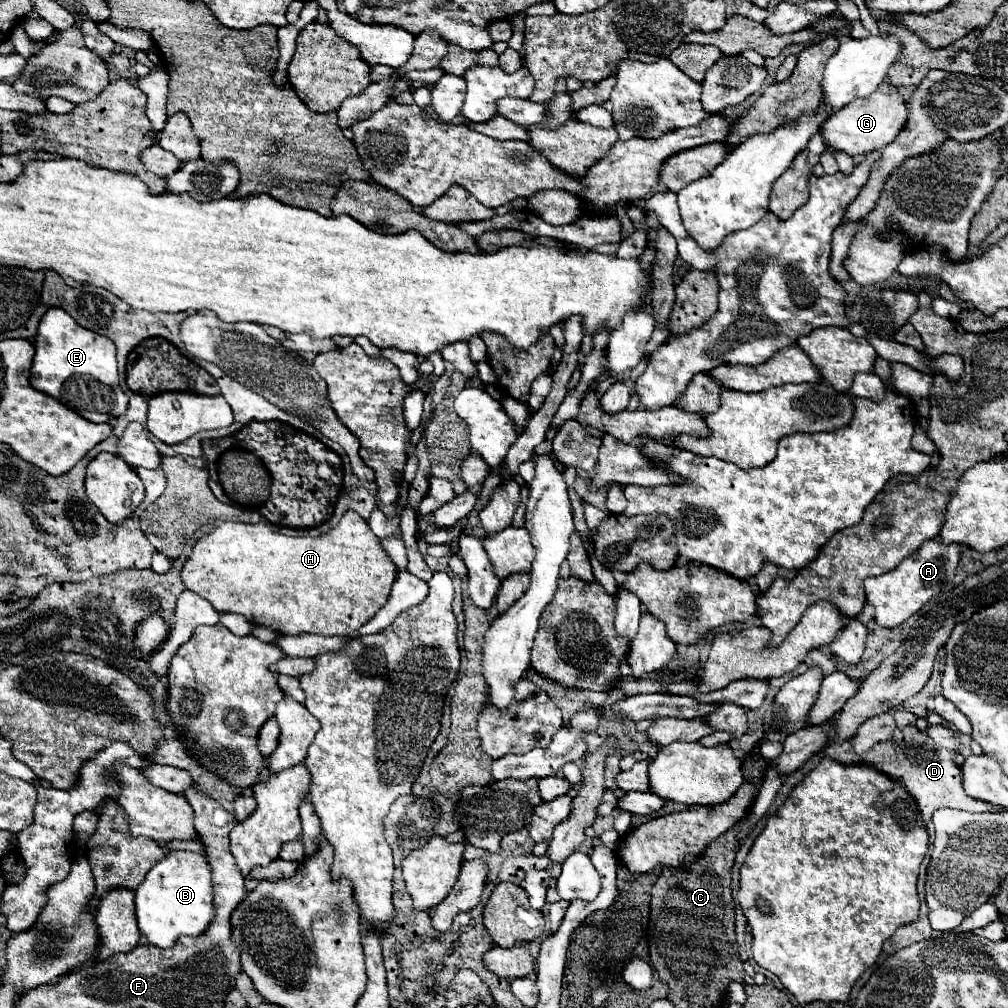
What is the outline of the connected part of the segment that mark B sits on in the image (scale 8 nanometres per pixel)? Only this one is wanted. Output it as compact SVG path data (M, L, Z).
M174 850L156 862L146 874L144 882L134 892L136 922L140 934L158 946L170 948L178 936L198 936L214 920L214 894L212 894L212 872L206 864L204 854Z

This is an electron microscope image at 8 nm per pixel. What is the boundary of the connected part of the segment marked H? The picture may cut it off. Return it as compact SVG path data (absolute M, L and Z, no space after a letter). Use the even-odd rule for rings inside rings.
M348 510L336 528L316 538L286 536L270 530L264 522L222 522L194 544L182 568L186 588L206 598L218 612L242 614L250 624L268 626L280 634L308 632L324 636L356 634L386 604L396 574L396 566L384 554L378 536L354 510Z

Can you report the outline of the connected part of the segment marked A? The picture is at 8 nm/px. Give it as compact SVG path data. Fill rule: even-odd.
M940 538L926 540L918 552L904 558L894 570L864 580L866 602L874 606L874 620L882 628L894 628L916 614L924 604L942 592L952 582L956 566L960 562L960 546L942 544Z

